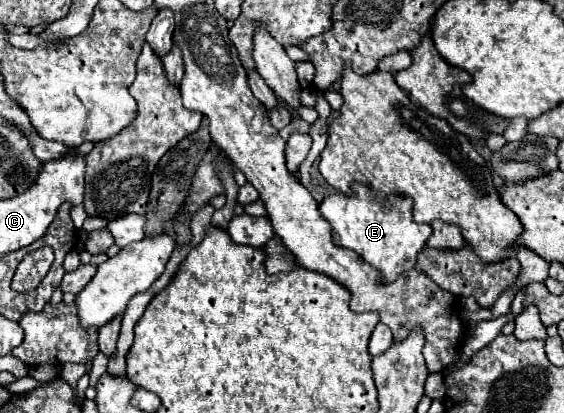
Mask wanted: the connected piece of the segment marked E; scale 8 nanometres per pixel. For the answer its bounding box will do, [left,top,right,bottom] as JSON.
[319,182,431,282]

